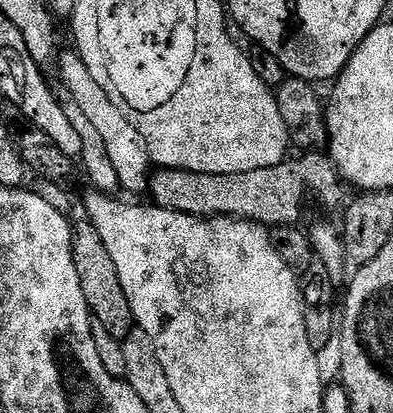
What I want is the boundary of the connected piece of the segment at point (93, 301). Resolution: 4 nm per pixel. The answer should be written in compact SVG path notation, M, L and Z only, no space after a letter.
M82 221L82 224L73 228L74 248L72 257L76 261L76 274L80 277L80 289L84 289L84 301L88 301L93 322L104 325L112 337L124 340L135 330L136 324L132 317L132 305L128 305L128 297L124 297L124 289L120 285L120 276L116 273L116 265L112 256L104 246L100 233L89 221Z

